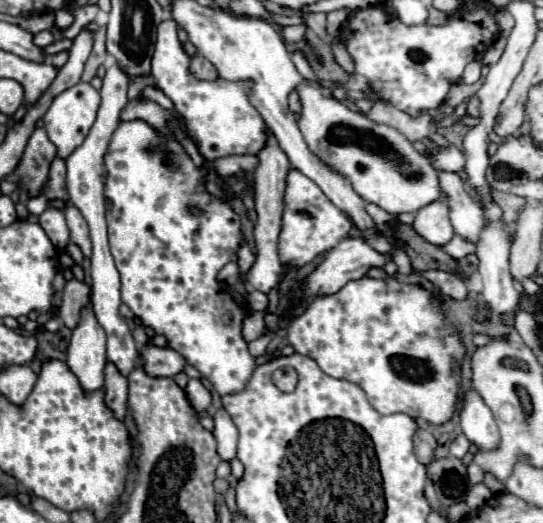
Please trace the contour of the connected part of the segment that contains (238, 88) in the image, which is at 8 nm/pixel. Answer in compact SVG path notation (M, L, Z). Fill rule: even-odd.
M163 20L157 28L157 42L151 60L151 74L175 104L175 112L185 120L191 138L197 142L199 152L207 160L215 160L229 154L257 154L265 146L265 122L249 102L249 82L215 80L203 82L189 72L191 56L183 50L177 38L177 26L173 20Z

